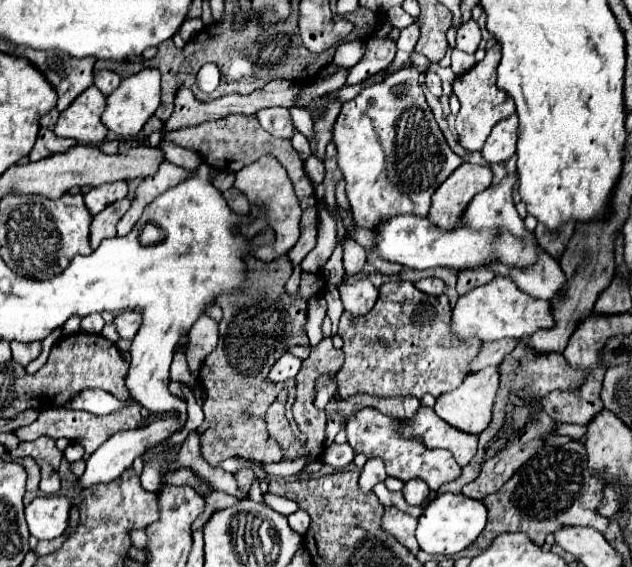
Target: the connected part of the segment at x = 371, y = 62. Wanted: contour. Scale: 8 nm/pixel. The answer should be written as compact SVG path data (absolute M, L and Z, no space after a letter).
M370 38L366 40L366 52L362 60L350 68L346 84L358 84L364 78L384 70L386 66L392 64L396 54L396 44L390 38Z

